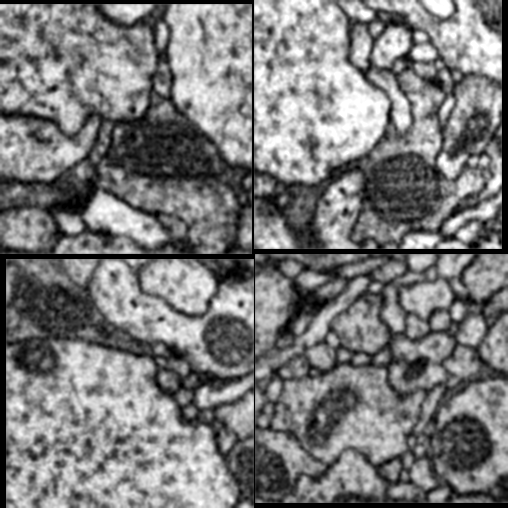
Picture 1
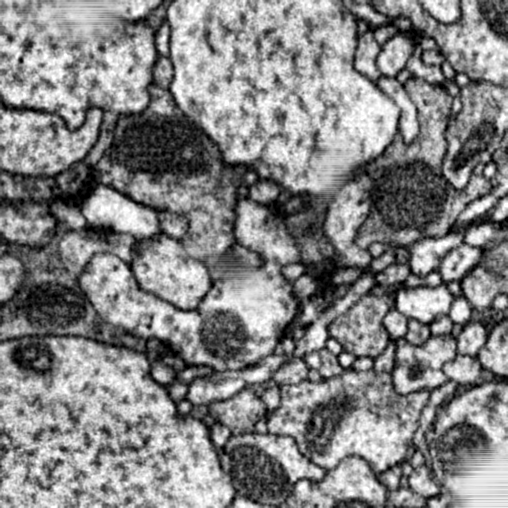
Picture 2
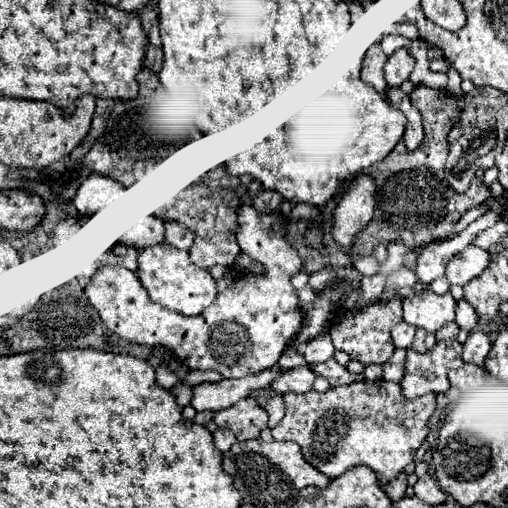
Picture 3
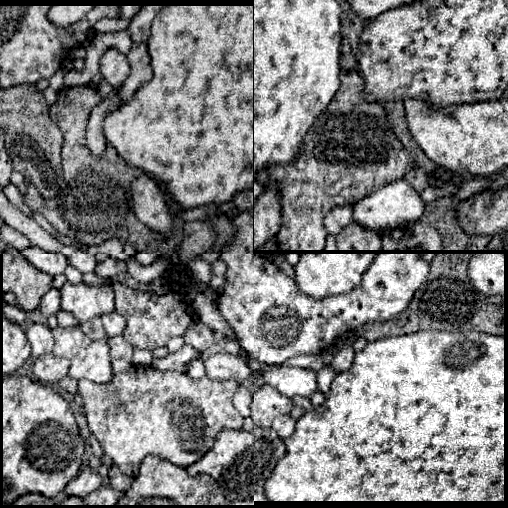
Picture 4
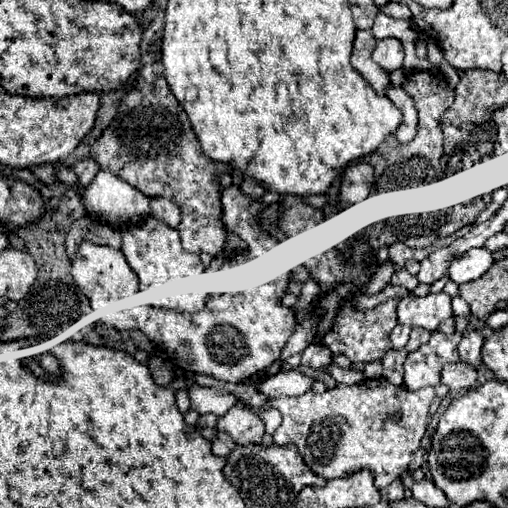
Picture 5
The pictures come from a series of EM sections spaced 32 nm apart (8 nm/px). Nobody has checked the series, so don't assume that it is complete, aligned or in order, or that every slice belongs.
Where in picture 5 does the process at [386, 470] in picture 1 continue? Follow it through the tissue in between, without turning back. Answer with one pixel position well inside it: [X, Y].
[390, 494]

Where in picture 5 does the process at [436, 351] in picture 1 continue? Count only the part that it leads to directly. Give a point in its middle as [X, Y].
[423, 368]

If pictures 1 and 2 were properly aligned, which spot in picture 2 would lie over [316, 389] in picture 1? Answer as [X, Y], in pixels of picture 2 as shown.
[316, 394]

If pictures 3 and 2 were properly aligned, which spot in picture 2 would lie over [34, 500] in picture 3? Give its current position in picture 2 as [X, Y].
[29, 494]

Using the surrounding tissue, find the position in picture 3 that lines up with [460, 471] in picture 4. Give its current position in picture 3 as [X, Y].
[47, 484]

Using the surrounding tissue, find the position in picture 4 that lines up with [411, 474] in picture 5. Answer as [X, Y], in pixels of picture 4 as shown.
[101, 464]

